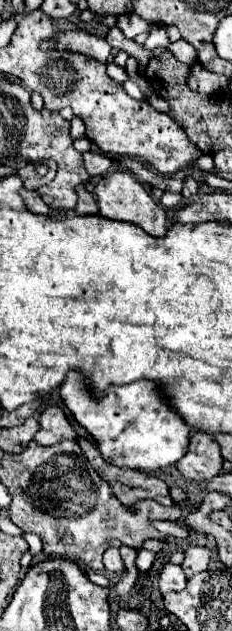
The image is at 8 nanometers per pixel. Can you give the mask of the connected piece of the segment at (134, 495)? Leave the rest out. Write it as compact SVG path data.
M79 438L79 444L81 444L89 464L111 486L117 500L123 502L125 506L133 506L135 502L139 502L143 498L151 498L163 506L173 506L169 488L161 478L151 476L147 472L125 470L125 468L117 468L117 466L109 464L107 460L101 458L97 446L85 438Z

